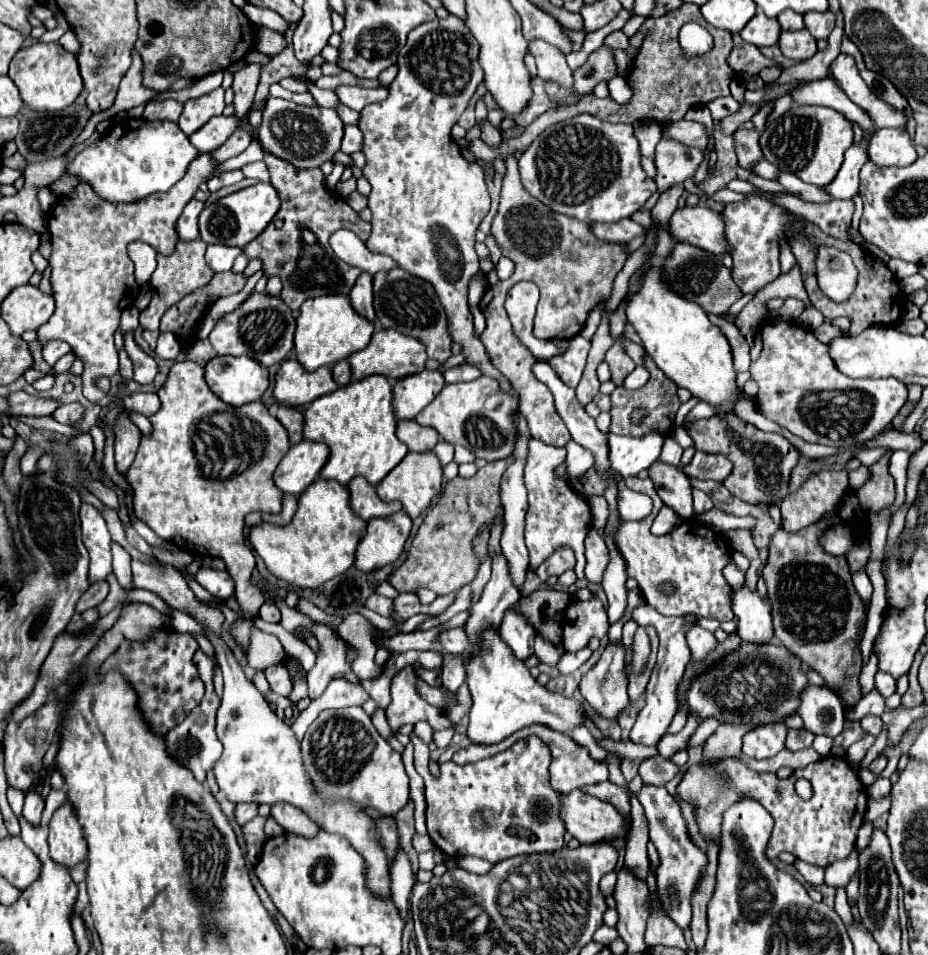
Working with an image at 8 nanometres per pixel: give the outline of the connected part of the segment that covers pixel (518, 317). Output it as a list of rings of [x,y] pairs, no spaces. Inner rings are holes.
[[[519,282],[509,290],[507,296],[507,314],[511,318],[515,336],[525,344],[527,342],[527,324],[531,324],[531,334],[533,334],[533,316],[535,316],[535,306],[539,300],[539,290],[533,282]]]

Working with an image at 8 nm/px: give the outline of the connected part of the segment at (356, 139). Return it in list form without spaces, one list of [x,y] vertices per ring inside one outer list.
[[[345,125],[344,137],[341,142],[341,151],[345,154],[352,154],[361,151],[363,147],[363,133],[355,125]]]

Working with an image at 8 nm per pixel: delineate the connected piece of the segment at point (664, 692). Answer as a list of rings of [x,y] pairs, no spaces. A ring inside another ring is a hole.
[[[643,604],[641,608],[637,608],[633,612],[633,618],[639,622],[639,626],[645,624],[653,624],[657,628],[659,634],[659,652],[657,652],[657,662],[655,668],[651,672],[647,690],[645,690],[645,706],[637,716],[637,722],[631,730],[631,740],[633,742],[641,742],[641,744],[657,744],[661,740],[661,736],[667,732],[675,712],[679,710],[679,686],[685,674],[685,668],[691,660],[691,650],[687,644],[687,632],[697,624],[697,616],[689,614],[689,616],[675,616],[675,618],[663,618],[659,616],[653,608],[649,608],[647,604]]]

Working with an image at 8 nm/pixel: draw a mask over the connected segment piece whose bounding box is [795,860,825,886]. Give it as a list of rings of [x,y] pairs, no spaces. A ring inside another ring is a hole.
[[[795,860],[795,868],[801,872],[801,876],[813,884],[813,886],[819,886],[823,884],[823,868],[821,866],[813,866],[813,864],[807,864],[807,862],[801,862],[801,860]]]

